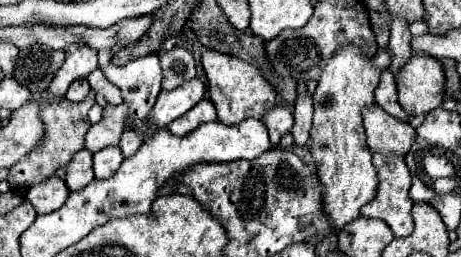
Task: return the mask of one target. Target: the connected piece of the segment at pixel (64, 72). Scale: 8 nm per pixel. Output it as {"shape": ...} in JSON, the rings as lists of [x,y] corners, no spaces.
{"shape":[[[70,44],[64,50],[66,50],[66,60],[48,88],[52,94],[58,94],[58,96],[62,96],[68,90],[72,80],[86,78],[98,66],[96,52],[84,44]]]}

